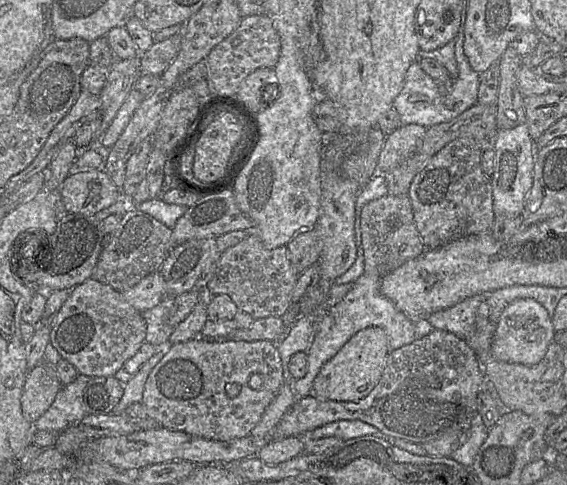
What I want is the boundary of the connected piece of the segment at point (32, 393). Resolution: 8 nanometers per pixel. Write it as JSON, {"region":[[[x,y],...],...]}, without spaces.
{"region":[[[42,362],[29,370],[20,399],[24,418],[30,423],[39,419],[62,386],[55,366]]]}

